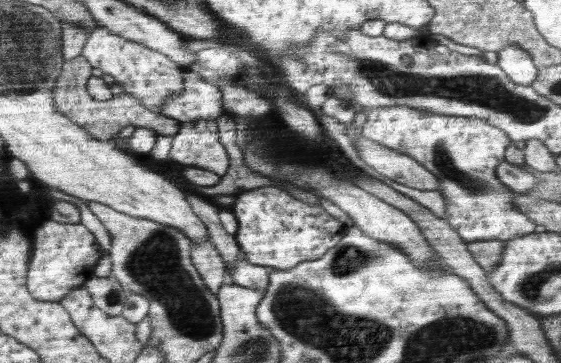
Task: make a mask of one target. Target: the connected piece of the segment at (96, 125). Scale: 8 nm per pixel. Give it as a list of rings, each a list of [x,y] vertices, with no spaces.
[[[83,56],[65,61],[61,67],[61,73],[55,81],[53,88],[53,100],[55,100],[55,108],[59,114],[67,116],[72,123],[78,124],[81,128],[85,128],[95,140],[109,141],[113,136],[116,136],[125,126],[135,126],[137,128],[146,127],[155,130],[161,135],[173,136],[179,131],[180,123],[172,118],[159,116],[151,110],[147,110],[137,98],[133,98],[131,94],[127,94],[124,99],[109,99],[100,102],[94,99],[87,92],[87,82],[92,77],[92,66]]]

